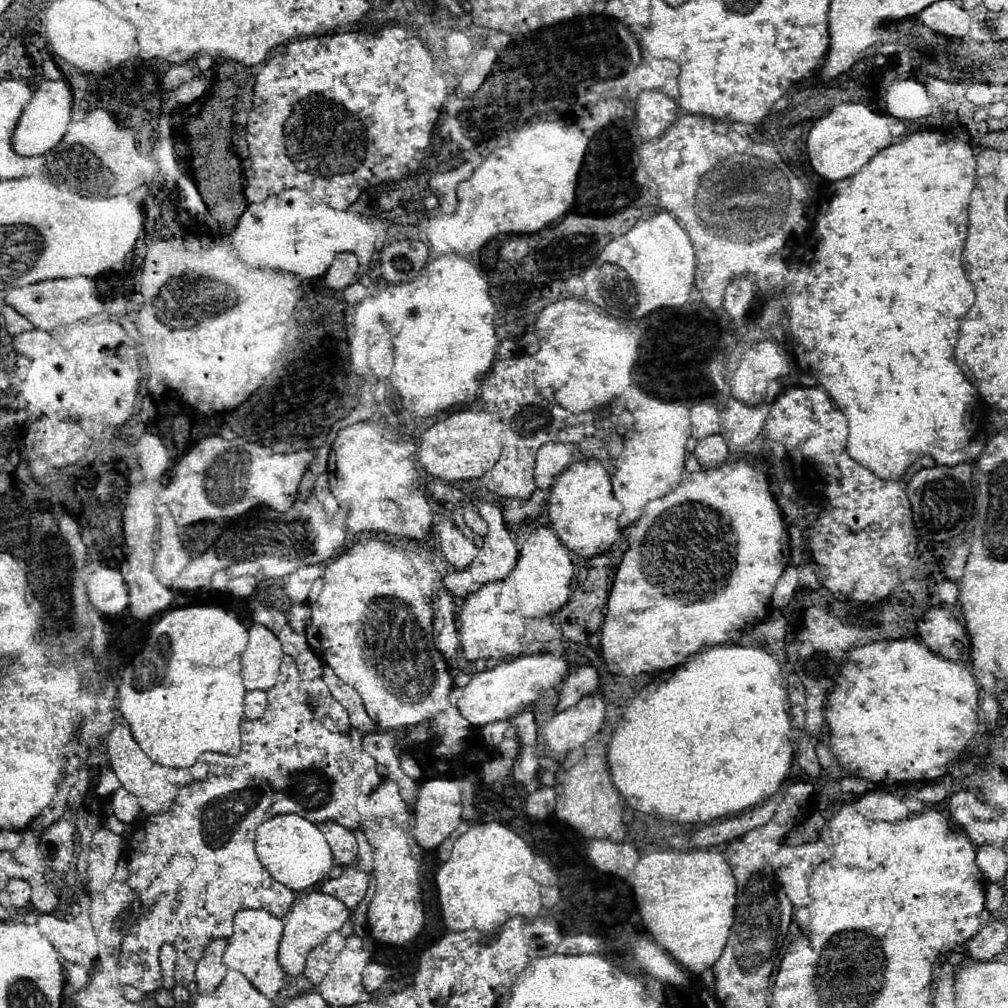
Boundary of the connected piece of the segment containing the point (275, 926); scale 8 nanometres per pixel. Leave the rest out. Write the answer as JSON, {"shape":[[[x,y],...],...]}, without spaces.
{"shape":[[[243,909],[235,915],[235,931],[229,937],[229,945],[221,955],[221,963],[227,969],[235,969],[243,973],[261,993],[273,995],[283,985],[283,969],[277,961],[279,955],[279,939],[283,933],[283,923],[279,917],[263,911],[263,909]]]}

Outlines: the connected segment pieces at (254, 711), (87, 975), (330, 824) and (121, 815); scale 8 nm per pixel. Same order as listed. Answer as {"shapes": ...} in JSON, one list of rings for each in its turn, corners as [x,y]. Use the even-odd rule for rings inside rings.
{"shapes":[[[[249,691],[245,697],[245,719],[259,719],[267,709],[267,695],[263,691]]],[[[65,963],[65,965],[63,965],[63,973],[65,973],[67,983],[69,983],[75,991],[85,989],[85,985],[87,985],[89,979],[91,979],[91,971],[89,971],[89,969],[85,969],[85,967],[75,967],[75,965],[71,965],[71,963]]],[[[327,821],[327,823],[321,823],[319,825],[321,833],[325,835],[327,843],[331,845],[333,849],[333,855],[339,863],[343,865],[351,865],[357,857],[357,841],[355,841],[355,835],[353,831],[341,827],[339,823],[335,821]]],[[[119,789],[119,791],[113,795],[111,805],[113,805],[113,813],[115,813],[117,819],[123,821],[123,823],[131,823],[131,821],[139,815],[139,811],[141,811],[135,795],[131,795],[131,793],[125,791],[125,789]]]]}

